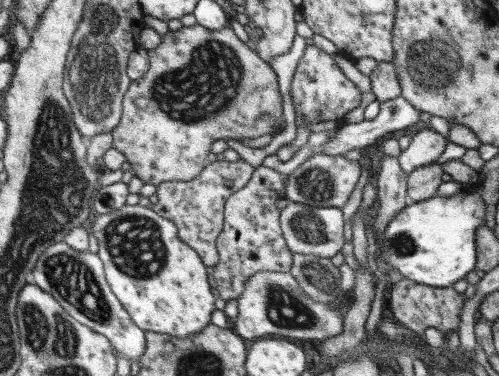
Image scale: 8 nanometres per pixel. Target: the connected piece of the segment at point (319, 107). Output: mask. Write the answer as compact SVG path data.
M315 45L307 46L303 51L289 87L289 96L295 108L297 126L299 123L311 126L327 120L335 120L341 125L345 114L359 107L362 100L362 93L357 85L345 77L334 58Z

